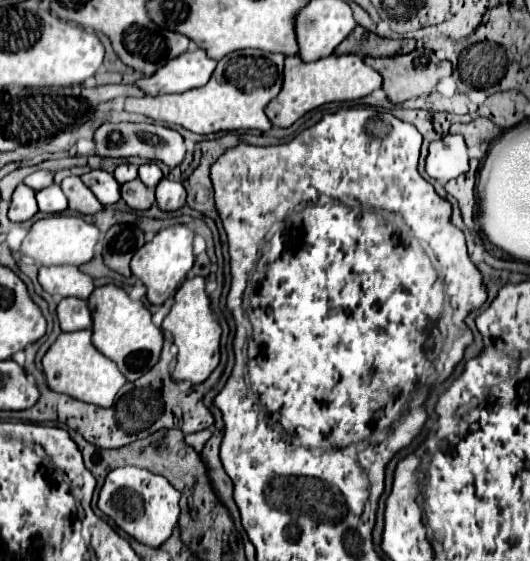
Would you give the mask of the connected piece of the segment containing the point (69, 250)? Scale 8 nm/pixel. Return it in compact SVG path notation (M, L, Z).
M52 215L40 219L32 225L30 233L22 243L22 253L36 259L40 265L84 265L94 257L94 247L98 243L100 229L94 223L84 221L82 217L72 215Z

